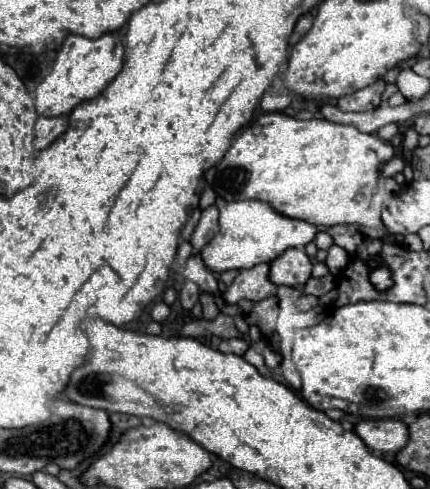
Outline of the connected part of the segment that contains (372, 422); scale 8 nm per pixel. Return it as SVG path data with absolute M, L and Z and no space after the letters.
M364 419L354 427L354 433L376 453L396 453L408 443L408 429L398 419Z

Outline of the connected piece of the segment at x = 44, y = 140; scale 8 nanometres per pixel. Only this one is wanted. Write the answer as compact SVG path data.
M38 117L34 127L34 145L38 151L46 149L54 139L58 139L68 129L66 117Z

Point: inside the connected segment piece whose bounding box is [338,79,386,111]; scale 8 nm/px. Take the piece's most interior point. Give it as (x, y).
(369, 98)

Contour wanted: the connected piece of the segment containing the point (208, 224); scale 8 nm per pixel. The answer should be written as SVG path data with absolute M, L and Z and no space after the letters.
M210 205L208 209L202 211L202 217L200 217L200 221L192 233L190 243L192 243L194 251L202 251L202 247L208 241L212 241L212 237L216 233L218 233L218 209L216 209L216 205Z

